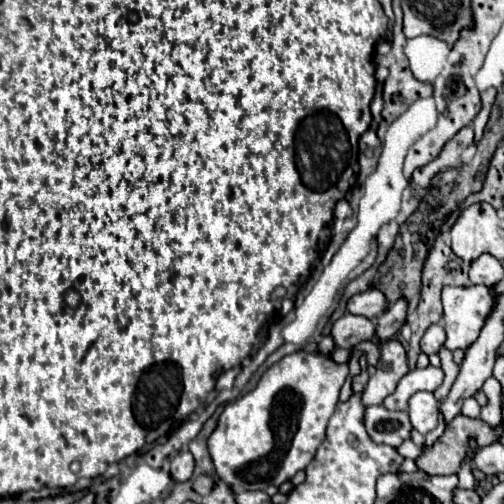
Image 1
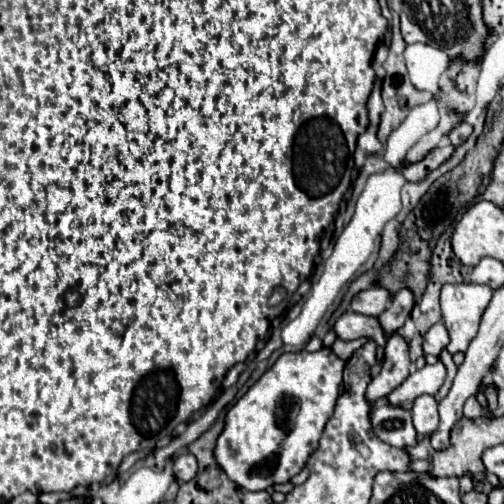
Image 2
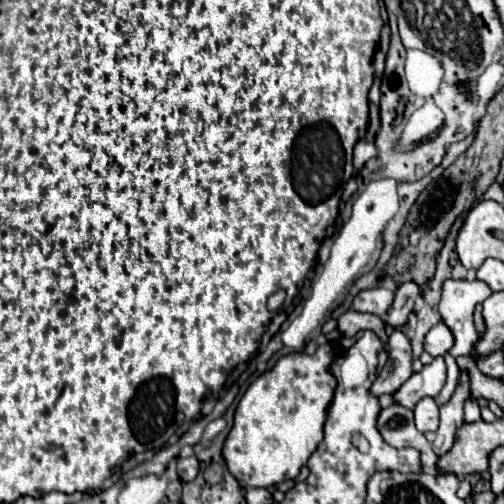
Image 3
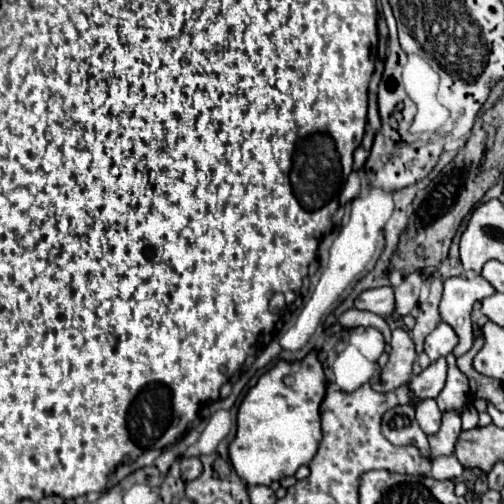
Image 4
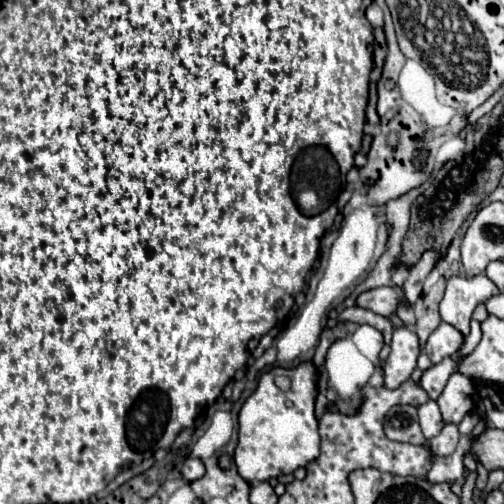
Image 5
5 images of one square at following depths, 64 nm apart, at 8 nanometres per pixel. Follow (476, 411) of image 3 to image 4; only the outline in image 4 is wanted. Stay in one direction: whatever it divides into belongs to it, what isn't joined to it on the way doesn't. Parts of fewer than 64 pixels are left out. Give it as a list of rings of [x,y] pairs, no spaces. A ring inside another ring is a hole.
[[[468,404],[462,412],[462,428],[468,430],[474,426],[478,426],[478,410],[474,408],[474,404]]]

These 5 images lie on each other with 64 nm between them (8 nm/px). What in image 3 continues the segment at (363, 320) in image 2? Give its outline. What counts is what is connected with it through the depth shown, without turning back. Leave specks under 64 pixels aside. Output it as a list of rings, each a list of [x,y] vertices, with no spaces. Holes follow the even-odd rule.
[[[348,310],[338,318],[338,330],[346,338],[354,338],[362,330],[372,330],[372,332],[376,332],[376,336],[380,336],[382,344],[388,342],[386,324],[382,322],[382,318],[378,318],[374,314],[362,314],[356,310]]]

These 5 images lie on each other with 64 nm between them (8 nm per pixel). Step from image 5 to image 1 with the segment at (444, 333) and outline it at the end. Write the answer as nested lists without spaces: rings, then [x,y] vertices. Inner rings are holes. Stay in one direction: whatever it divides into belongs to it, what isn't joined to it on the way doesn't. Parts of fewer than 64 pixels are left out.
[[[432,324],[432,328],[428,328],[424,332],[424,336],[420,340],[420,348],[422,348],[422,352],[426,352],[430,356],[430,354],[436,354],[440,350],[444,340],[446,340],[446,334],[444,334],[442,324]]]

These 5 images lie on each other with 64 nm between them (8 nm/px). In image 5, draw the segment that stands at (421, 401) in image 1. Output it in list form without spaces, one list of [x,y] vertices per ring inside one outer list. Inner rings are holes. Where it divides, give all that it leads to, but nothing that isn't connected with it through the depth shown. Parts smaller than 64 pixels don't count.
[[[428,400],[426,404],[418,406],[418,418],[420,418],[420,428],[422,428],[426,438],[436,436],[444,426],[440,408],[438,408],[438,404],[434,400]]]

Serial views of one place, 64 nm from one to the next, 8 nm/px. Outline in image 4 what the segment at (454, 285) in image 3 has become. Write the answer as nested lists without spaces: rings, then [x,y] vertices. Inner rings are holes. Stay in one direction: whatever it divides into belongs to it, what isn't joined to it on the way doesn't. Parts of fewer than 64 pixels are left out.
[[[482,276],[476,278],[448,278],[444,282],[444,294],[440,300],[442,320],[452,320],[454,314],[462,318],[462,312],[472,312],[472,304],[492,296],[496,290]]]

